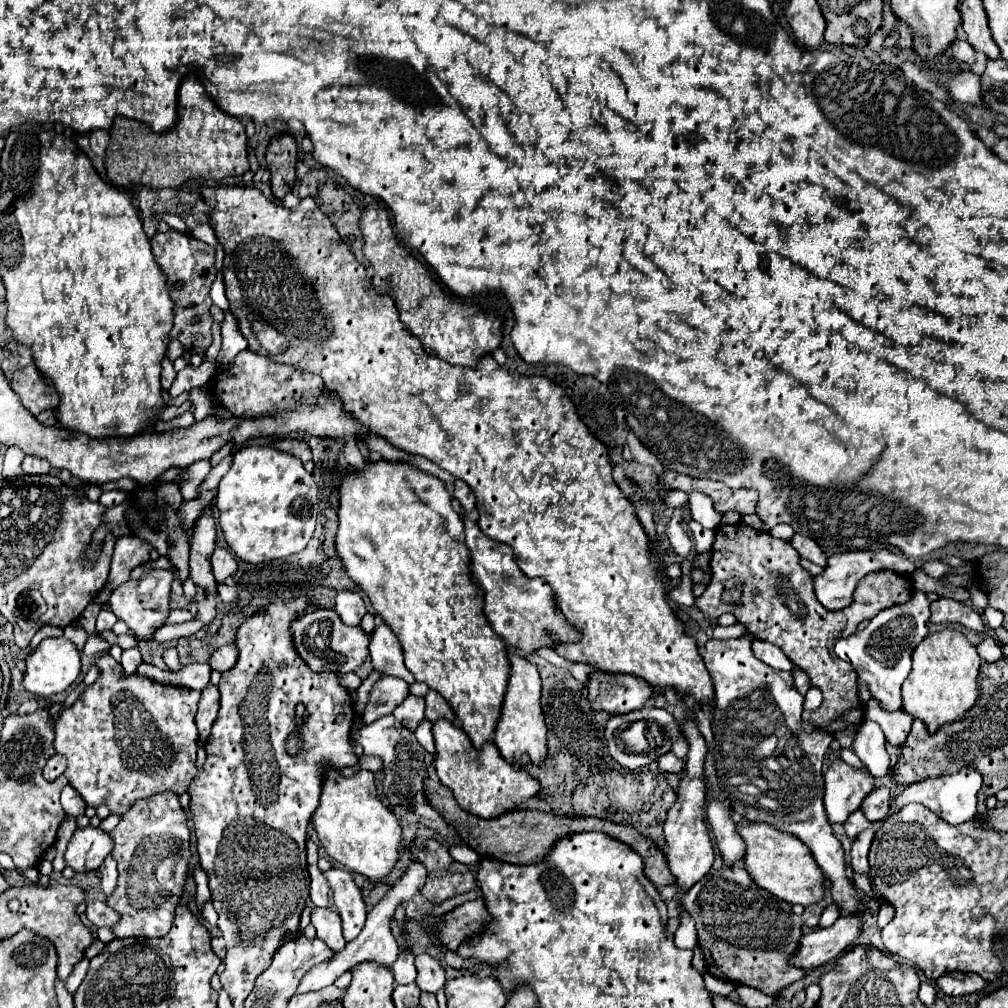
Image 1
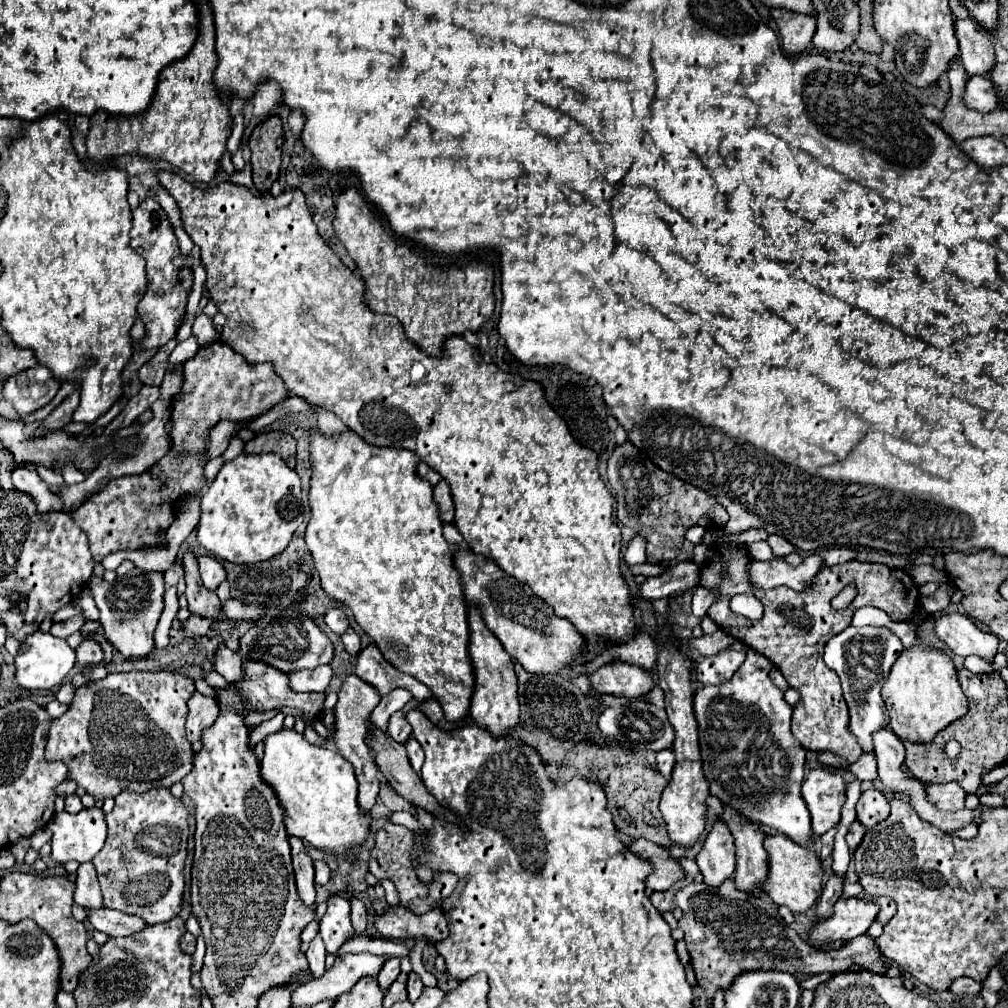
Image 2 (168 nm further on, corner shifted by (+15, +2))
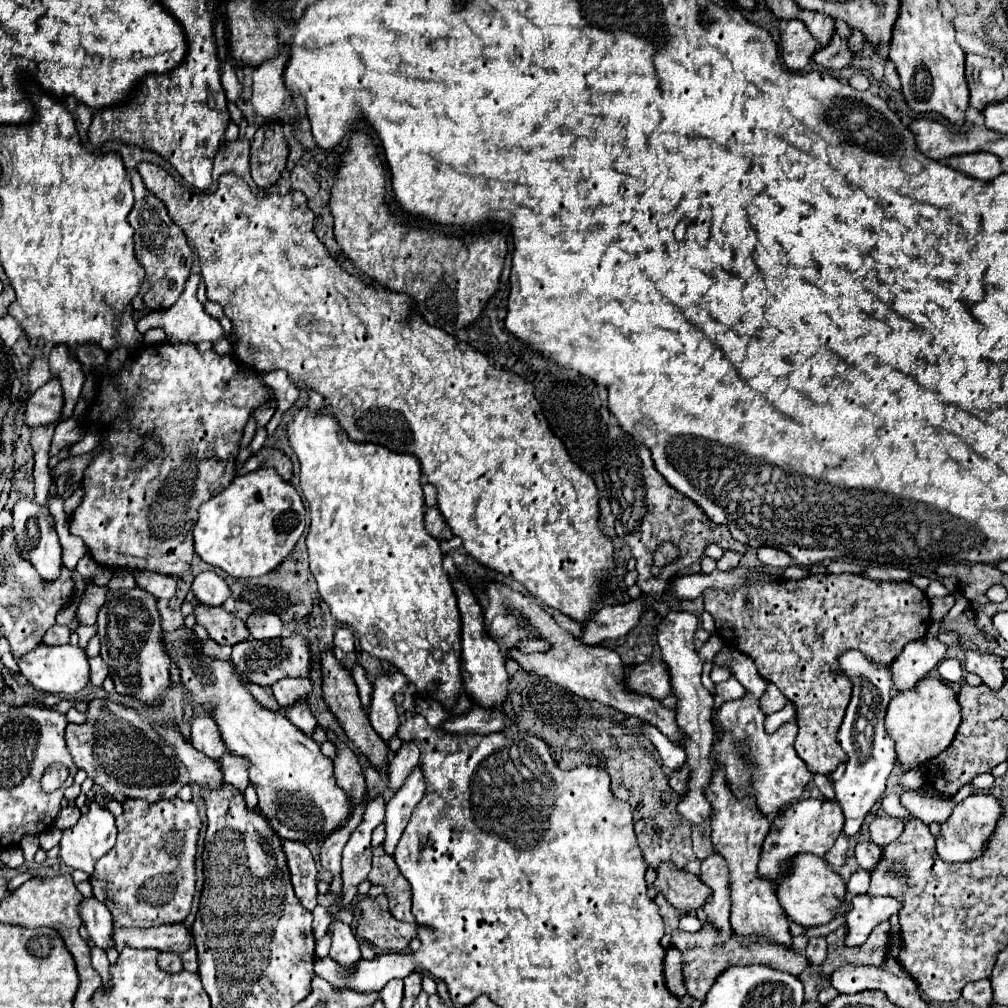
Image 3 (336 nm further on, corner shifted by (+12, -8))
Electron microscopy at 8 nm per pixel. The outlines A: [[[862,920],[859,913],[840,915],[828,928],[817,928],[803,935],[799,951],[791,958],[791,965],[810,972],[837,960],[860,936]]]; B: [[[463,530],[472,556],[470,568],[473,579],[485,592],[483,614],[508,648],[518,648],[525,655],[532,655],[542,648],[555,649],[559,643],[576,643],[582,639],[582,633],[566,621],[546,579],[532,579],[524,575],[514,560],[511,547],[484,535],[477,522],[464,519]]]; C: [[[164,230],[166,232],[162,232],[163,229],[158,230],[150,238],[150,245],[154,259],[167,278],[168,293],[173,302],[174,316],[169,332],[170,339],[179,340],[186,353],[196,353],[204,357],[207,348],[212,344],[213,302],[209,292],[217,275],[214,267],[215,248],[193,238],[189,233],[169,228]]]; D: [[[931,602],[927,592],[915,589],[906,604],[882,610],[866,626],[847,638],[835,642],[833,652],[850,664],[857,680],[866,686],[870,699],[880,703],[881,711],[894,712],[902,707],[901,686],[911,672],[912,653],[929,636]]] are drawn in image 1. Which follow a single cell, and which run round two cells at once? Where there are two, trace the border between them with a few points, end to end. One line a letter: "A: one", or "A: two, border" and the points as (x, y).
A: one
B: one
C: one
D: one

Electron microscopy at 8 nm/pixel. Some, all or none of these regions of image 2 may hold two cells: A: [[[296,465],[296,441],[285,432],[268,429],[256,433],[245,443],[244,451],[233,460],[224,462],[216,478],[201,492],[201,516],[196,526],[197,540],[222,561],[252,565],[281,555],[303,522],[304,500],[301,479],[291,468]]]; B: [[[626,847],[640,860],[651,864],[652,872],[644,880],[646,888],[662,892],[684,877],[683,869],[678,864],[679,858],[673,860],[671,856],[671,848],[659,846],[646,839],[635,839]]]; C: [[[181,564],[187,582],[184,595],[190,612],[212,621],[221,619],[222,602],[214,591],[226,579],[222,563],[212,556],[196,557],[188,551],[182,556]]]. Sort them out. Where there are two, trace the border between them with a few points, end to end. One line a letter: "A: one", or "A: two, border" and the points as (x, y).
A: two, border (244, 451), (250, 453), (273, 451), (290, 468)
B: one
C: two, border (198, 557), (197, 567), (201, 584), (206, 589), (213, 591)

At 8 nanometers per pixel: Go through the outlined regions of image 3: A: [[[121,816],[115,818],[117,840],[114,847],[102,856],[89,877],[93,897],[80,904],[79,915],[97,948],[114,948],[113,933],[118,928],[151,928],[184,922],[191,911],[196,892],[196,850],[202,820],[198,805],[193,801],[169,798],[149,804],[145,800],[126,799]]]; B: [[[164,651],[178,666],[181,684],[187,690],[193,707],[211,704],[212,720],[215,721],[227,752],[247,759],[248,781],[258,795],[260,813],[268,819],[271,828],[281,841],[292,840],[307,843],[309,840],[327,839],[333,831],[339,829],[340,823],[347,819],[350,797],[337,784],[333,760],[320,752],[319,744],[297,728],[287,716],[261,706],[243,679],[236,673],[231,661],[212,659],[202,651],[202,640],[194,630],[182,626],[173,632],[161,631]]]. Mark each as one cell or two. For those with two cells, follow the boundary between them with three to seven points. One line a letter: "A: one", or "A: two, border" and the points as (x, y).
A: two, border (92, 897), (95, 897), (105, 906), (111, 915), (112, 927), (114, 929)
B: one

